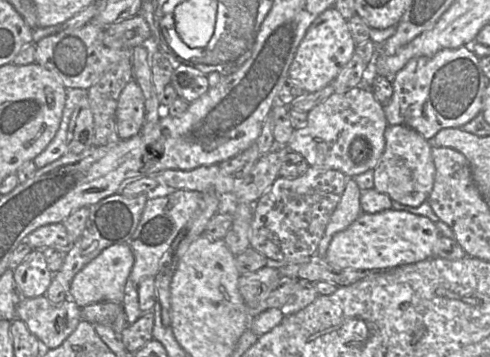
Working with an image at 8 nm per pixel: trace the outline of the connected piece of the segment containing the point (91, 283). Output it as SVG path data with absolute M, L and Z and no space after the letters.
M128 243L107 247L74 276L69 286L69 297L80 308L104 301L122 304L125 285L128 281L133 262L133 252Z

